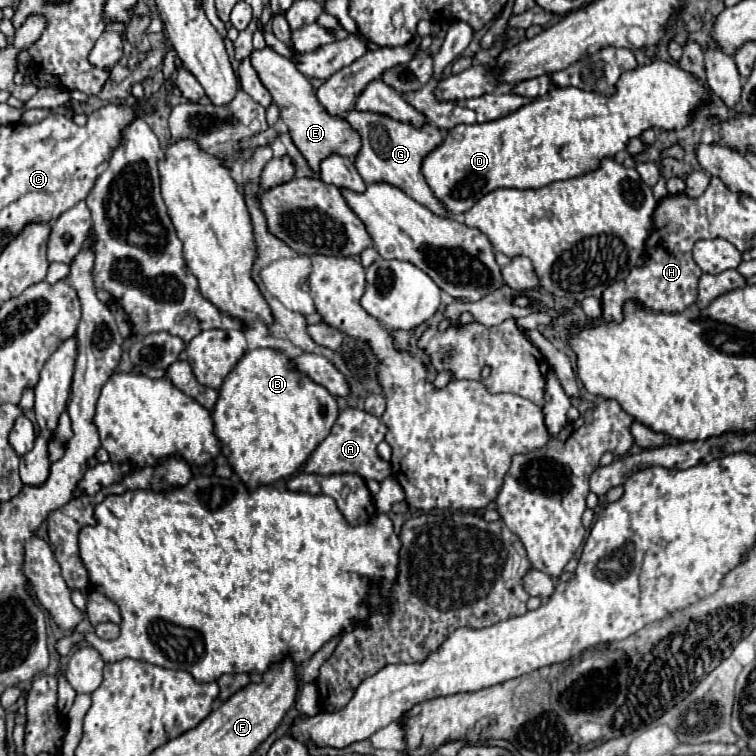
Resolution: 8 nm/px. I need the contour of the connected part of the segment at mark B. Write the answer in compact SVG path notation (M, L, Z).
M253 349L253 351L247 351L247 353L239 359L239 363L235 365L235 369L225 377L225 381L223 381L221 389L219 389L219 399L217 399L217 405L215 405L215 411L213 411L213 421L215 421L215 435L217 435L219 441L221 441L221 453L229 459L233 471L241 477L241 481L249 487L249 491L253 491L253 489L259 487L259 485L271 485L271 483L275 483L275 481L279 481L279 479L285 479L285 477L293 475L293 473L307 461L307 457L313 453L313 449L329 435L331 427L333 427L335 421L337 421L337 415L339 415L339 407L337 407L335 397L333 397L325 387L313 383L305 373L301 373L301 371L293 365L293 359L291 359L291 357L287 357L285 353L275 351L275 349Z

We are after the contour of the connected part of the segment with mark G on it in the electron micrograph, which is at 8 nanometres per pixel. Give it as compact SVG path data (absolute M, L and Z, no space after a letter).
M349 111L347 121L351 123L353 129L359 131L363 139L363 147L355 159L355 167L365 179L367 185L373 183L389 183L397 189L401 189L405 195L415 199L417 203L425 205L439 217L447 217L449 211L447 207L433 195L431 187L427 185L423 173L421 173L421 163L423 159L443 143L443 135L435 125L425 125L423 129L415 129L411 125L393 121L391 117L377 115L377 113L363 113L363 111Z

